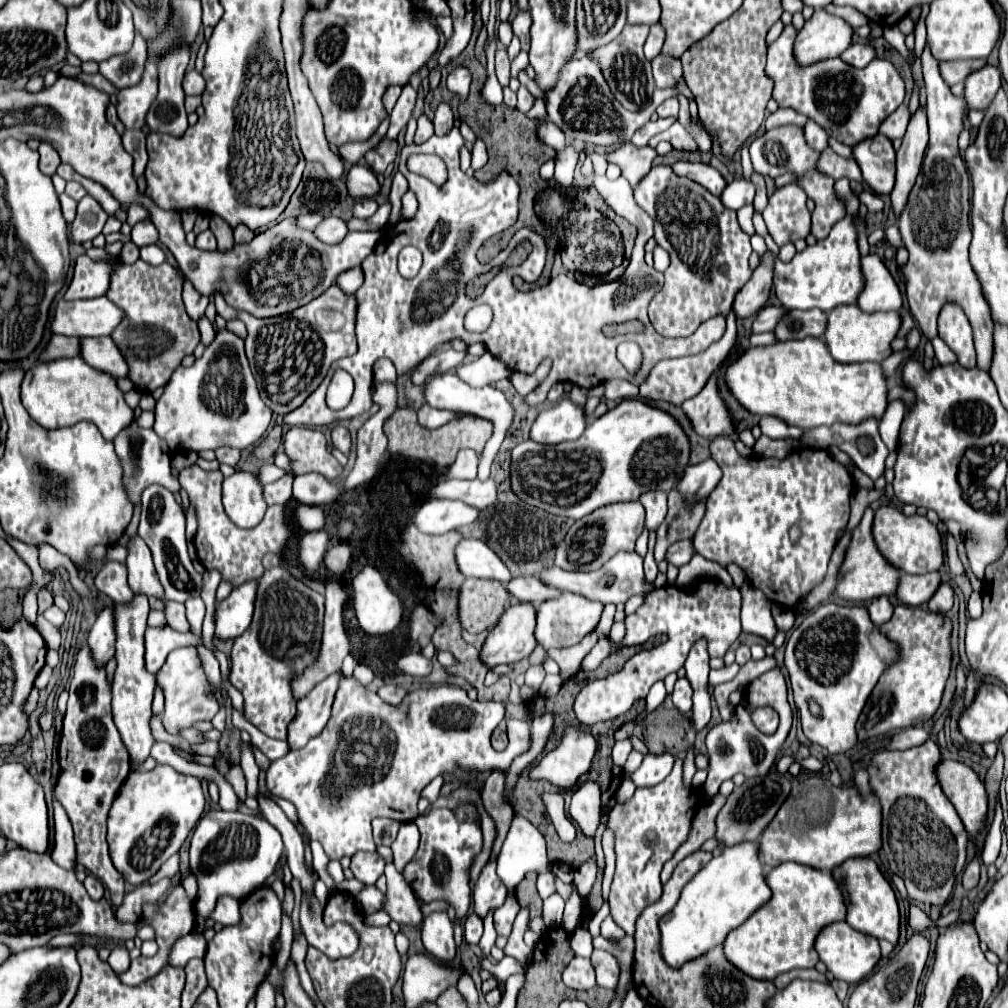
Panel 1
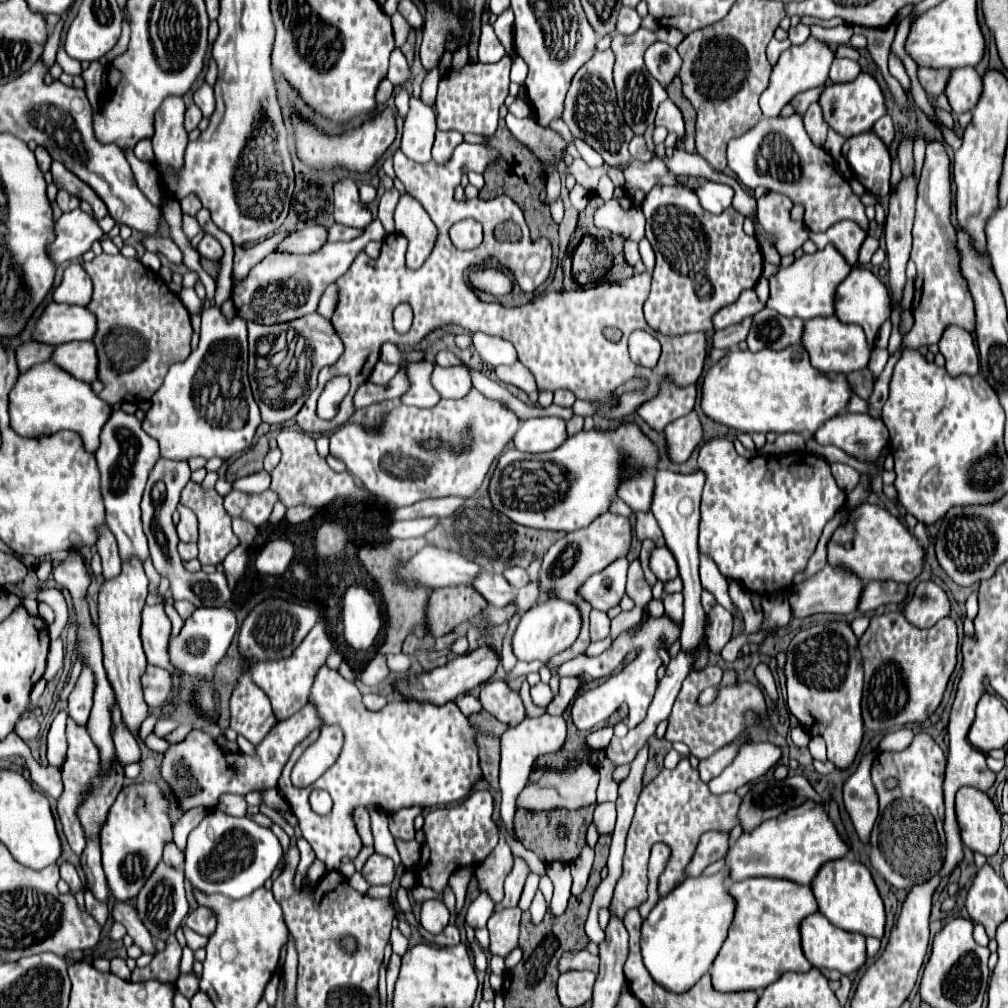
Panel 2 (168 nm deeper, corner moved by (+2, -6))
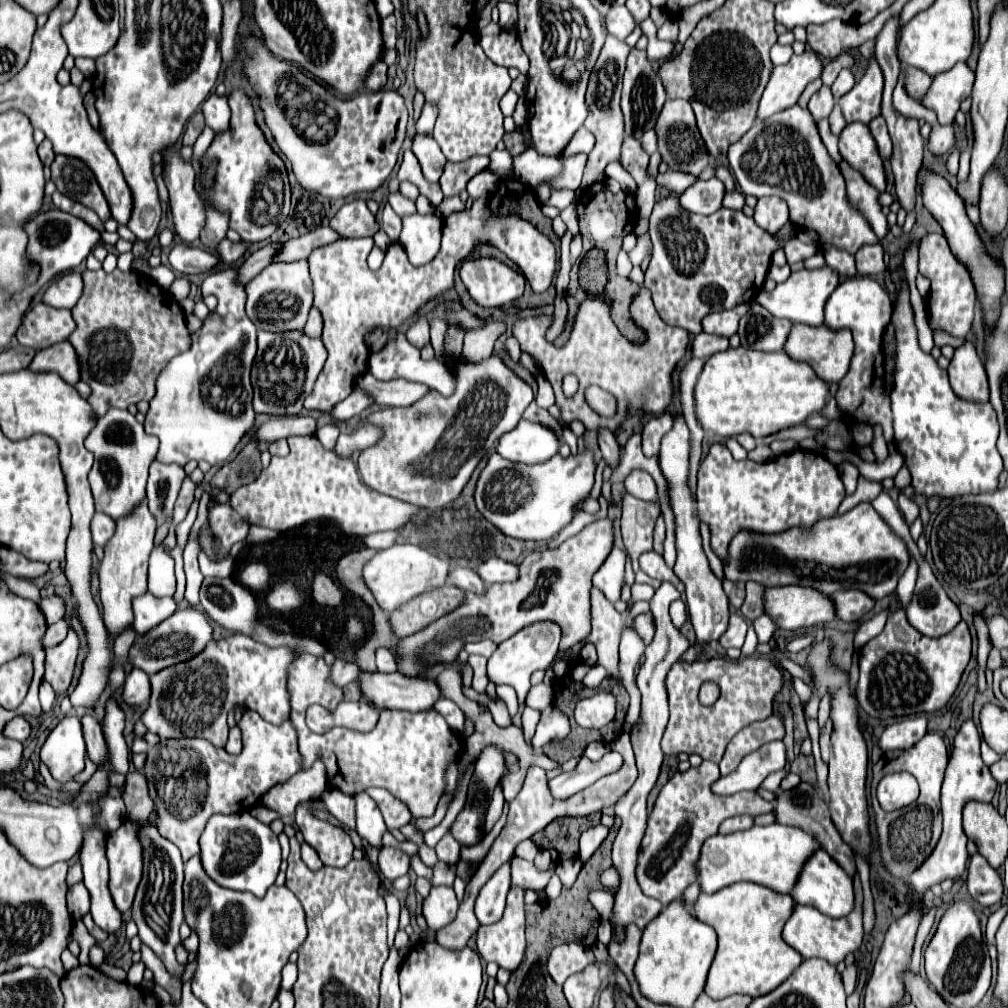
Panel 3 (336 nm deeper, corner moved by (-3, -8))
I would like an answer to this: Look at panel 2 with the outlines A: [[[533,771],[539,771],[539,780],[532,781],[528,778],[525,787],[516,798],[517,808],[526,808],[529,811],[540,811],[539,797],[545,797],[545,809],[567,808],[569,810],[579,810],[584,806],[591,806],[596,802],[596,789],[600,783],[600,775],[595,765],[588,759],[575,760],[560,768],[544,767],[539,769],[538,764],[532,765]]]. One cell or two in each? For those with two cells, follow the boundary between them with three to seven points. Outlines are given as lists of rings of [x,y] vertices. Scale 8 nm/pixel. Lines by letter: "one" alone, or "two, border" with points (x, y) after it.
A: one

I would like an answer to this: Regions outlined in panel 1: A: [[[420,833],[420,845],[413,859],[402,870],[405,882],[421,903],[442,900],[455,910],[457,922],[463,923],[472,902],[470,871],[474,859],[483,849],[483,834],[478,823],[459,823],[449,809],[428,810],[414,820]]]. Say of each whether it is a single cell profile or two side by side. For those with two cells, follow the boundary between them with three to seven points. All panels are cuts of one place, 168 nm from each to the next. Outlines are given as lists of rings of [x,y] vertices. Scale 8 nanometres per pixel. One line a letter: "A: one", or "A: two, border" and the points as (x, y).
A: one

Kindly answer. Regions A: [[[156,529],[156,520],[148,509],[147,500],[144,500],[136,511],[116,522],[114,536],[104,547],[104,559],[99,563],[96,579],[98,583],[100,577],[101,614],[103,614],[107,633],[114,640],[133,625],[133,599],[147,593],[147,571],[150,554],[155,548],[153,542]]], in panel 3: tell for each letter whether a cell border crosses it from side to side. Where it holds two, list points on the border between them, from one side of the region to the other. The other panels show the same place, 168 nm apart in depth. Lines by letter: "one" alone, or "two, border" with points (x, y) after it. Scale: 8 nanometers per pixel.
A: one

